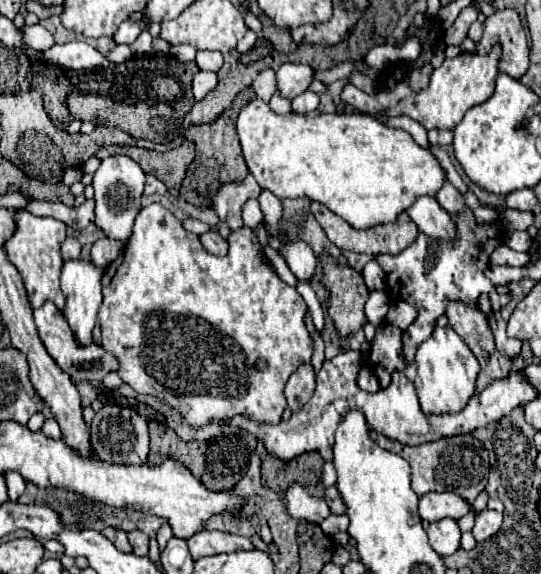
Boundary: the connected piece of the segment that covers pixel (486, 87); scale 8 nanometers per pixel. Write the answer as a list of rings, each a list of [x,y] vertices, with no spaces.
[[[493,46],[491,52],[483,56],[461,52],[455,58],[445,58],[445,62],[437,70],[433,70],[429,86],[419,94],[413,92],[405,82],[397,84],[397,88],[391,92],[377,92],[377,94],[367,94],[355,88],[353,84],[347,84],[341,90],[341,100],[351,104],[355,110],[363,114],[379,114],[379,112],[387,112],[387,116],[405,114],[423,124],[427,130],[431,128],[453,130],[469,108],[485,102],[493,94],[495,78],[499,74],[497,70],[499,60],[501,60],[501,46]]]

